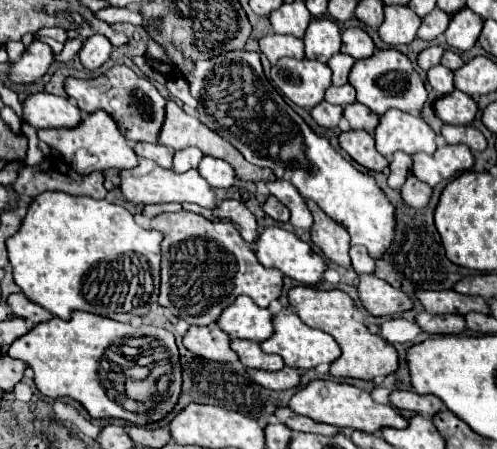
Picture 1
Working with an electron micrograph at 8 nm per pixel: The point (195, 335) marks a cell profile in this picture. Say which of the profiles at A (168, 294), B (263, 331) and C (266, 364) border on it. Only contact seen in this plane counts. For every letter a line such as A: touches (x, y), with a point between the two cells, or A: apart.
A: touches (203, 326)
B: touches (223, 330)
C: touches (233, 349)

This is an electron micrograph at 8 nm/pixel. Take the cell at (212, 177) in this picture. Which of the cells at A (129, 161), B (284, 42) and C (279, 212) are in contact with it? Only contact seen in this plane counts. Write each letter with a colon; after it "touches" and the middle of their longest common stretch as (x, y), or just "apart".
A: apart
B: apart
C: apart

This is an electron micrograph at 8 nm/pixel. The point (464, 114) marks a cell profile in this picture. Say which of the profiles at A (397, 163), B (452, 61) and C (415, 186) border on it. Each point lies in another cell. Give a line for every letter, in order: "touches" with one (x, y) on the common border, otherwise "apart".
A: apart
B: apart
C: apart

